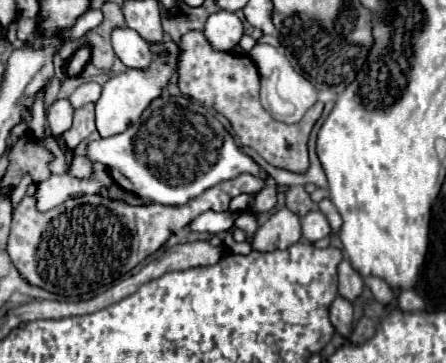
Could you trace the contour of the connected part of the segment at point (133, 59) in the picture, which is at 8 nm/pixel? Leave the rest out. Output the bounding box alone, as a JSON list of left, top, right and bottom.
[111,27,151,69]

